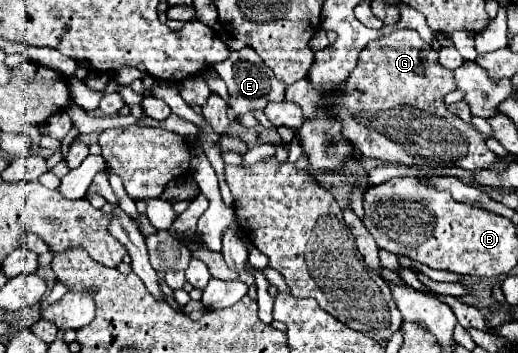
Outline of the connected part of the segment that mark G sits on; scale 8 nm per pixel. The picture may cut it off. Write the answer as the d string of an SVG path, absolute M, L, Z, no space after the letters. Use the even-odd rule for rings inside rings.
M397 30L391 36L369 42L369 46L361 50L357 68L351 72L343 94L329 98L323 104L333 114L343 118L345 138L349 138L357 146L357 152L361 156L425 168L457 166L463 170L477 170L493 166L499 158L485 146L483 134L477 132L471 124L463 122L459 116L451 114L443 104L443 96L451 90L455 90L453 72L439 66L437 50L433 50L415 30Z

